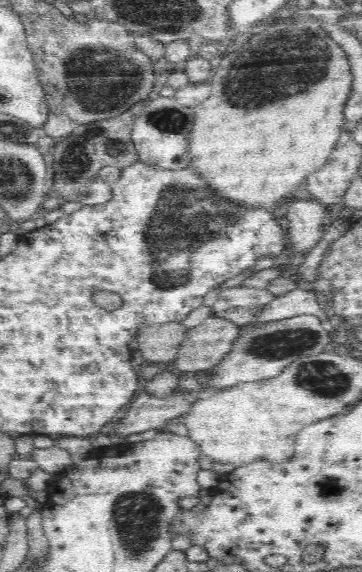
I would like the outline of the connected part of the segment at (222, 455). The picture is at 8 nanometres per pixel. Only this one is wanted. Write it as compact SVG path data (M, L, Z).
M274 377L268 381L254 381L254 383L242 383L228 387L224 391L214 393L212 397L200 398L191 405L190 411L183 416L183 423L188 429L188 436L200 447L201 452L218 463L231 463L235 467L248 465L256 459L268 459L272 463L288 461L294 455L294 441L292 437L306 427L308 423L316 423L320 419L328 419L334 415L346 413L346 405L342 397L326 397L312 391L306 391L304 387L292 383L292 379Z

